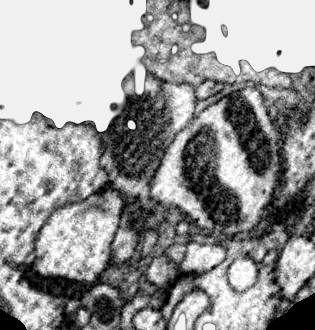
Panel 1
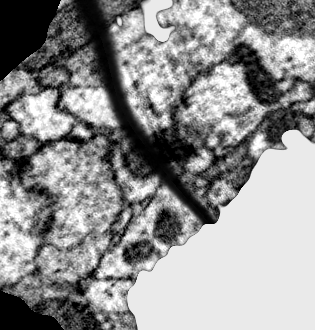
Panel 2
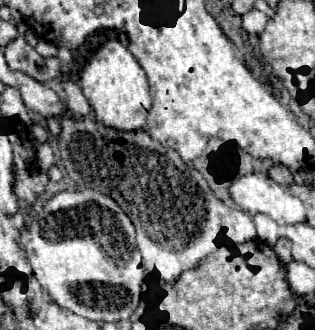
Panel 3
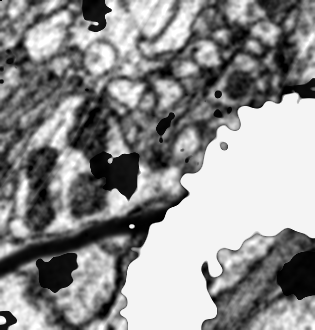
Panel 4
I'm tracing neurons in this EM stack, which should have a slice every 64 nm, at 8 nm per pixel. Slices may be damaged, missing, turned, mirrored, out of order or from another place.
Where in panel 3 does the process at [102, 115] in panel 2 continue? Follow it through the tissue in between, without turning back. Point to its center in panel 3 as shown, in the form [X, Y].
[255, 195]

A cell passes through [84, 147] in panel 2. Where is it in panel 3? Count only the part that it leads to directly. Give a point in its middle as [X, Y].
[198, 329]

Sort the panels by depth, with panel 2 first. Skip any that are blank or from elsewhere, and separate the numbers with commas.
2, 4, 1, 3

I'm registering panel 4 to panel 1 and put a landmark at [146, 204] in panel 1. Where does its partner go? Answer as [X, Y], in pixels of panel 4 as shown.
[161, 168]

